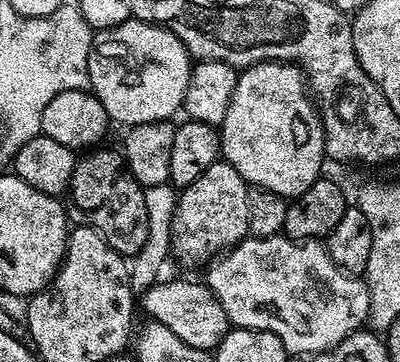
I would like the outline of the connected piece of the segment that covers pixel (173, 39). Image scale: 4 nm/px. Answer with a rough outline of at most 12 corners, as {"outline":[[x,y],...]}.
{"outline":[[129,19],[93,36],[88,83],[109,122],[181,112],[178,35]]}

